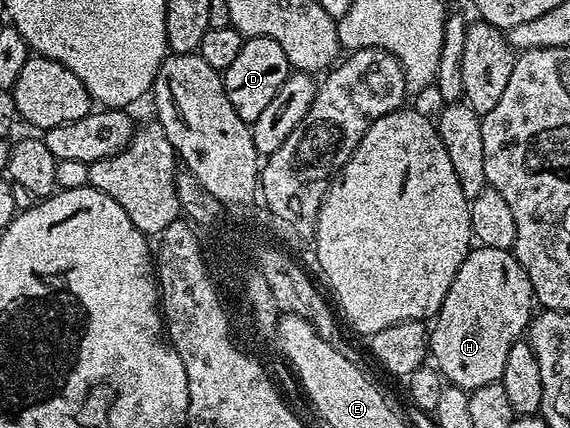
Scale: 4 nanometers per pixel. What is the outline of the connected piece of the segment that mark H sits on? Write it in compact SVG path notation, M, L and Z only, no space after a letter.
M472 247L461 262L449 286L449 294L445 294L445 302L439 307L429 328L429 356L434 367L439 369L440 376L448 385L464 390L502 381L505 354L509 354L516 340L526 333L533 319L531 307L536 307L536 304L535 291L525 270L517 262L514 251Z

